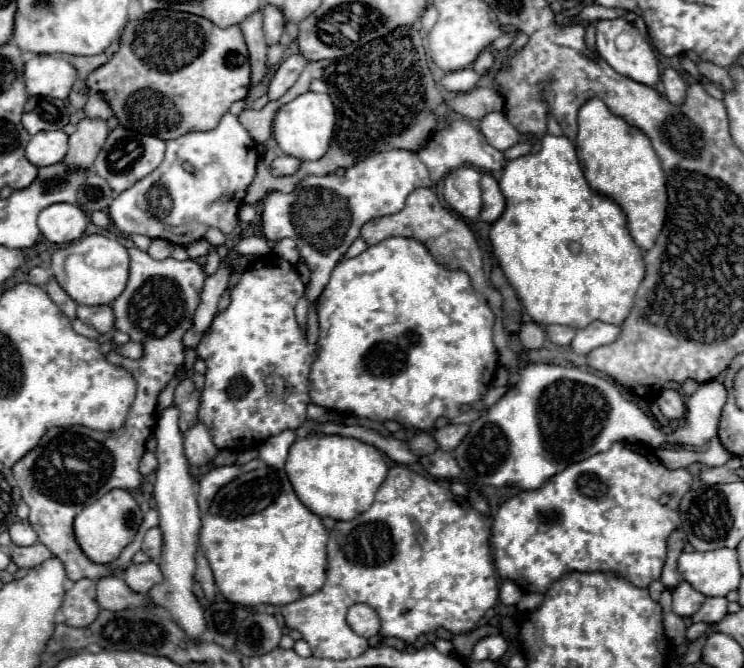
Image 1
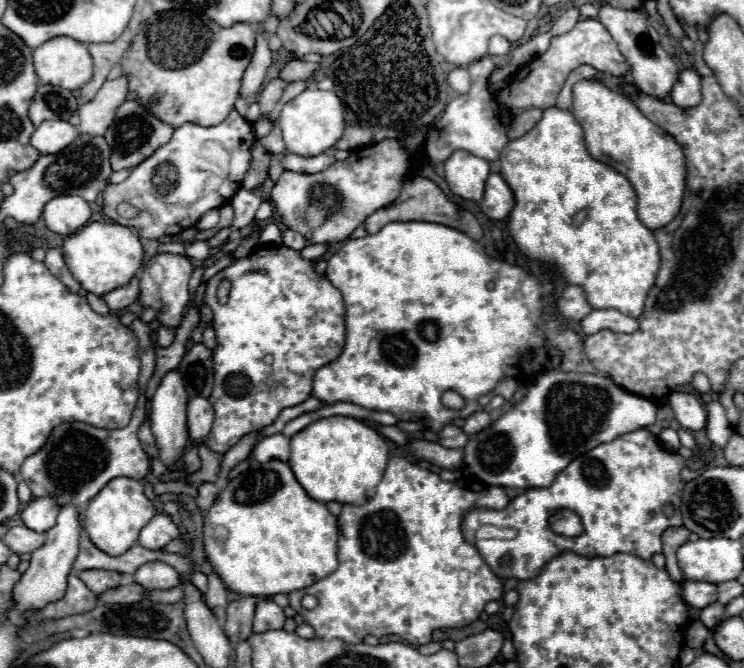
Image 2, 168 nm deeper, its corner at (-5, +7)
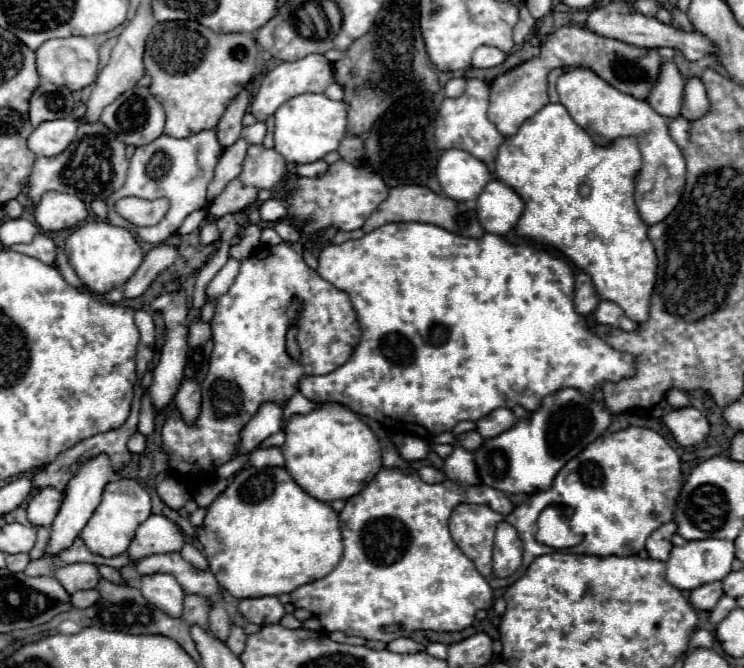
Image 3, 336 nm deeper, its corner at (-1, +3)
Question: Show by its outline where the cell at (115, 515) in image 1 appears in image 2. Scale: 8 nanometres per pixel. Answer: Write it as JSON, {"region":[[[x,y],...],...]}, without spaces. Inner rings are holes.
{"region":[[[114,478],[102,492],[98,492],[84,512],[84,528],[96,548],[110,556],[124,554],[132,544],[136,544],[140,530],[156,516],[154,504],[146,498],[142,484],[132,478]]]}

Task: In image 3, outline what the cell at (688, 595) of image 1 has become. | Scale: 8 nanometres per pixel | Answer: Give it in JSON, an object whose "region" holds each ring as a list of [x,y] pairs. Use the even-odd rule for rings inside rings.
{"region":[[[710,582],[710,584],[698,586],[696,590],[692,590],[690,602],[696,610],[712,610],[722,594],[724,594],[722,582]]]}

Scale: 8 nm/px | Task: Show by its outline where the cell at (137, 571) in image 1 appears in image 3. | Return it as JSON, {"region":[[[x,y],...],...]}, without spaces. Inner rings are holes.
{"region":[[[152,574],[152,576],[142,576],[140,580],[140,590],[142,596],[162,610],[164,614],[178,618],[182,614],[182,600],[184,600],[184,590],[176,582],[174,576],[170,574]]]}

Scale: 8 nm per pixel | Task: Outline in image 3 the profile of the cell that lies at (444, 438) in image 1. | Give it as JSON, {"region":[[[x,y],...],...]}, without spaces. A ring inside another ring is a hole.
{"region":[[[498,408],[490,416],[484,416],[482,420],[476,422],[478,432],[484,438],[494,438],[494,436],[510,430],[514,424],[516,424],[516,416],[510,408]]]}

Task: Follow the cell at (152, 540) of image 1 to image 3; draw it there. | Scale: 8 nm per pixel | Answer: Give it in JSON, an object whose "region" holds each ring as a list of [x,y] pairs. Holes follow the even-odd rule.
{"region":[[[152,514],[146,522],[138,526],[132,544],[128,546],[128,558],[132,562],[138,562],[154,554],[180,552],[182,546],[184,546],[184,536],[180,528],[170,518]]]}

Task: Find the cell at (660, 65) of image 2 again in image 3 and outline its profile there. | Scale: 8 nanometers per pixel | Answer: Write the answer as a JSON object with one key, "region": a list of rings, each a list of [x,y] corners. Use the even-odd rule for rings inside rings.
{"region":[[[664,62],[658,84],[654,84],[654,92],[650,92],[648,104],[664,118],[678,118],[684,98],[684,84],[686,80],[678,68],[672,62]]]}

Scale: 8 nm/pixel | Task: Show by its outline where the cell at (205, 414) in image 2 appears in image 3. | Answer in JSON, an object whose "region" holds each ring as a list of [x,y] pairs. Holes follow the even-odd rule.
{"region":[[[184,378],[176,396],[174,396],[174,404],[178,406],[178,410],[182,412],[184,420],[194,420],[194,416],[198,416],[198,404],[200,404],[200,386],[194,378]]]}

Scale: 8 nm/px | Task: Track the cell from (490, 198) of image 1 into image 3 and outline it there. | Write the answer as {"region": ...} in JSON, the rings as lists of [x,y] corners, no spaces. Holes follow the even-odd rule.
{"region":[[[490,180],[478,198],[478,220],[486,232],[506,234],[524,210],[524,200],[504,182]]]}

